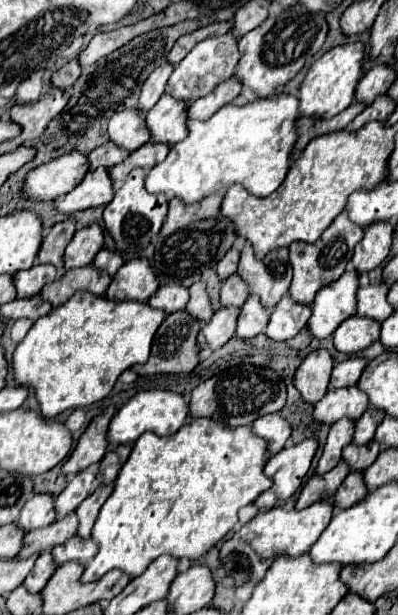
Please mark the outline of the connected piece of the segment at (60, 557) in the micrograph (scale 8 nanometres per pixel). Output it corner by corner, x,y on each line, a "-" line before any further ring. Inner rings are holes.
74,535
72,539
68,539
68,543
62,543
52,549
52,559
56,567
70,563
70,561
88,565
94,559
96,551
98,551
98,545
92,539
80,539

